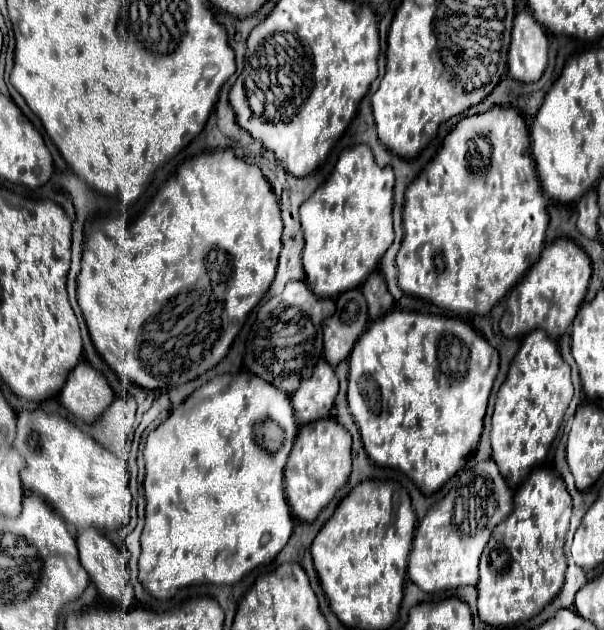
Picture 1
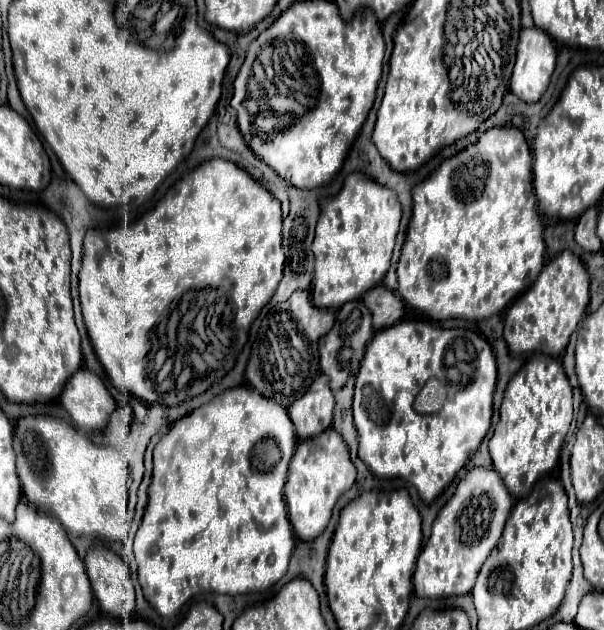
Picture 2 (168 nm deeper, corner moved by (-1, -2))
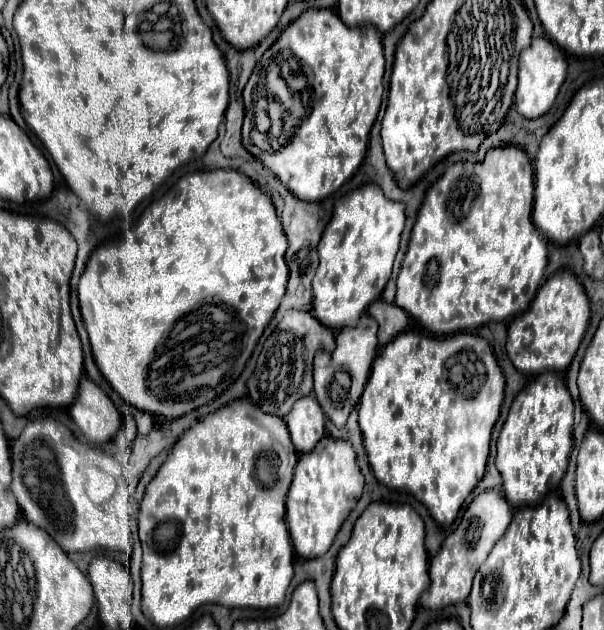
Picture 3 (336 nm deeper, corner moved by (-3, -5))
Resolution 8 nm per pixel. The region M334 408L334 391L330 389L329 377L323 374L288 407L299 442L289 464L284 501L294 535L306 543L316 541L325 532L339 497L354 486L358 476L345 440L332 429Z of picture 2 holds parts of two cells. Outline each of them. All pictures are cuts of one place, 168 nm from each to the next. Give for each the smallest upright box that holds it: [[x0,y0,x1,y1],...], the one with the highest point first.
[[288,374,334,440],[284,428,358,542]]

